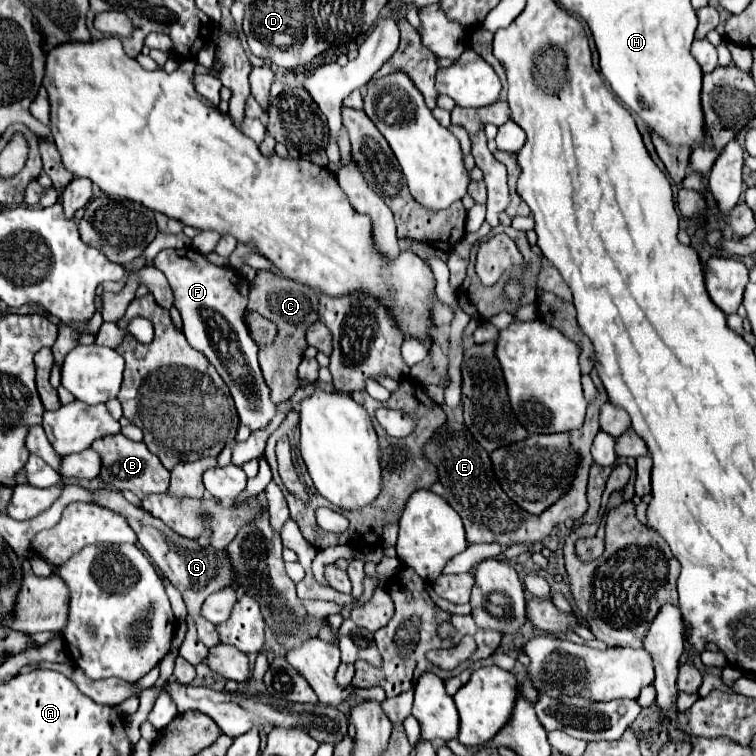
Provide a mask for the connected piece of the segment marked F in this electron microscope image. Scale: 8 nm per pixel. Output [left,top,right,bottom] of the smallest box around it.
[153,249,275,433]

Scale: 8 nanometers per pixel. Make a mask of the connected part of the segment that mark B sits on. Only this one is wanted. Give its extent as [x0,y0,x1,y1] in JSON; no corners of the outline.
[93,433,169,497]

